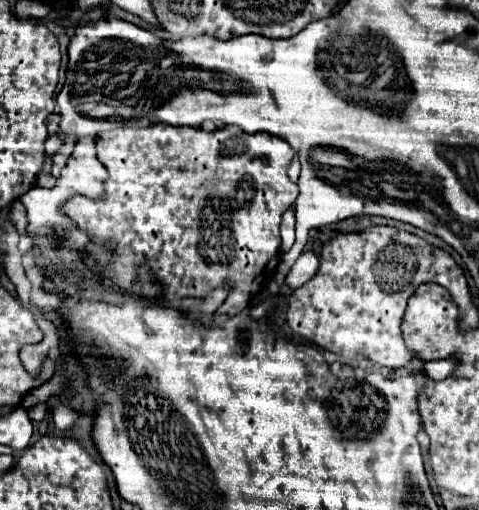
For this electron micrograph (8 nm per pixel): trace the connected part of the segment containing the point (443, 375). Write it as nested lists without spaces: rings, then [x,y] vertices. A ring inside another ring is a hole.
[[[437,359],[437,361],[427,361],[427,363],[423,365],[425,373],[429,373],[429,377],[431,377],[433,381],[443,381],[443,379],[447,379],[447,377],[453,373],[455,367],[457,367],[457,361],[455,361],[455,359]]]

